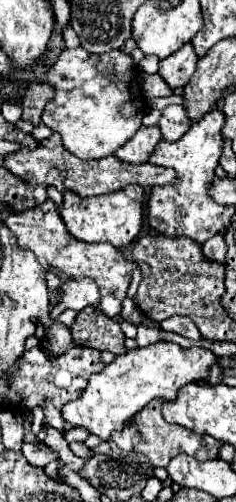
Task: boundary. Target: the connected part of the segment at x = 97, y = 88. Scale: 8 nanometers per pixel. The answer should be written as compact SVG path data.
M83 47L65 49L43 75L43 81L55 89L55 97L45 105L41 121L57 131L63 137L65 149L79 159L113 155L137 133L147 111L137 87L137 75L139 69L135 69L133 57L121 49L103 55L89 53Z

